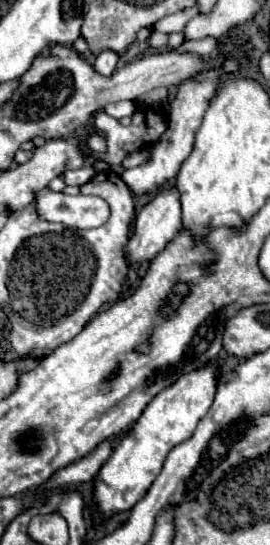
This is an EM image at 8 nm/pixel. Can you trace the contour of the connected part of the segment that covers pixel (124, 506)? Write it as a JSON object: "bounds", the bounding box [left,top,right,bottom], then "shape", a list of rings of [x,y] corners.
{"bounds":[95,365,217,515],"shape":[[[207,365],[197,373],[187,373],[185,377],[177,379],[169,389],[163,389],[153,397],[153,401],[145,407],[143,415],[125,435],[125,439],[115,447],[109,461],[101,467],[95,479],[95,503],[101,515],[111,515],[119,511],[131,509],[151,487],[155,477],[161,473],[165,457],[169,451],[179,445],[181,441],[193,435],[199,419],[205,417],[209,405],[213,403],[213,393],[217,389],[217,367]]]}

